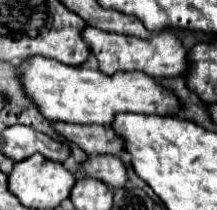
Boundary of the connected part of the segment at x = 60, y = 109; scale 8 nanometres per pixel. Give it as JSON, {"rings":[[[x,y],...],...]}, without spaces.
{"rings":[[[27,57],[17,67],[17,79],[23,85],[25,97],[35,103],[39,113],[49,121],[69,123],[111,123],[115,113],[157,113],[173,115],[179,111],[177,97],[157,85],[157,81],[145,73],[113,73],[105,75],[99,71],[69,67],[45,57]]]}

